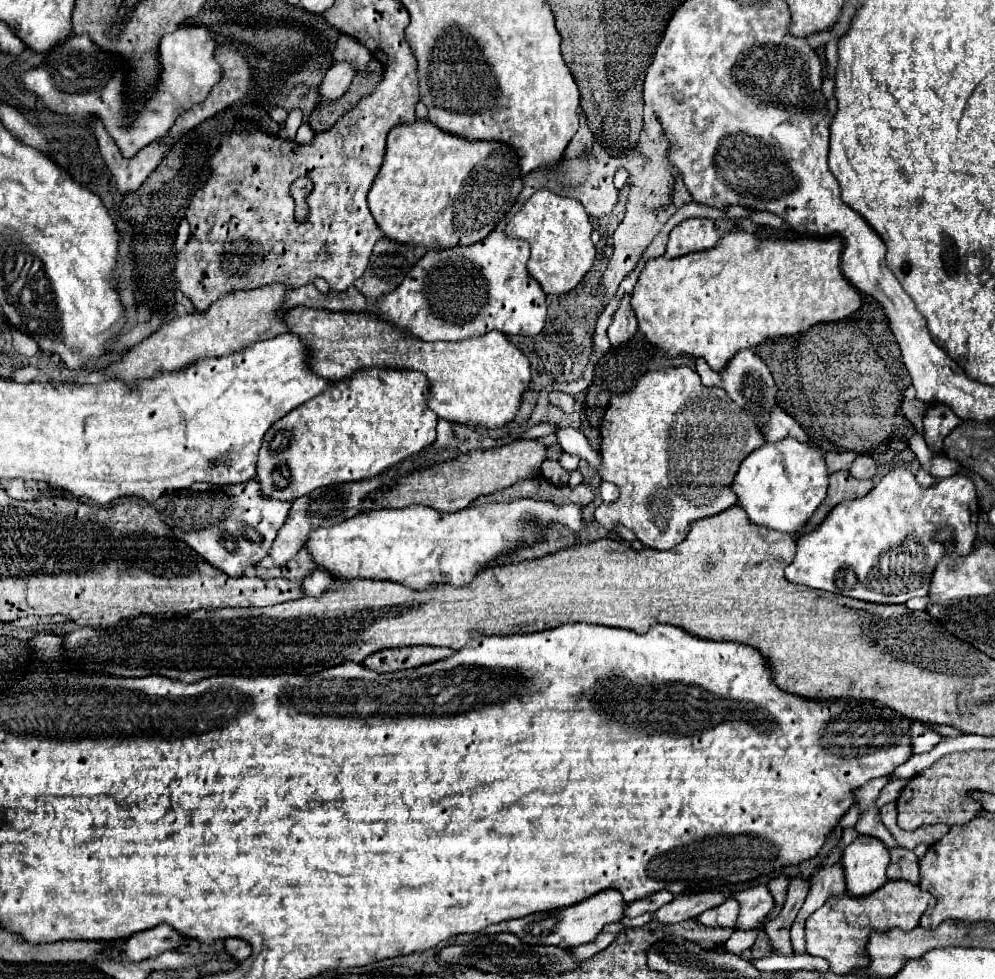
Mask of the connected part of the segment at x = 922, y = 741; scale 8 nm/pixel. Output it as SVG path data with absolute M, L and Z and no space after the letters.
M913 722L913 752L915 754L923 754L933 750L933 746L937 746L937 742L941 742L943 736L937 734L937 730L931 730L929 726L921 724L921 722Z

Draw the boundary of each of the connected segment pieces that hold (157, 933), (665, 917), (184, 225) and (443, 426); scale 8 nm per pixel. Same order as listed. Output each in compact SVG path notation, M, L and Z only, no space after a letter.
M159 924L157 928L137 932L125 940L125 956L129 960L145 960L157 954L163 954L167 950L177 950L183 944L185 936L181 936L177 930L173 930L167 924Z
M701 892L701 894L681 894L675 896L669 904L661 906L657 912L653 912L653 920L661 924L677 924L689 918L695 918L697 914L705 912L707 908L715 908L721 904L729 894L721 892Z
M185 218L181 220L177 229L177 236L175 236L175 249L177 251L184 248L189 240L191 234L190 225Z
M439 418L439 424L437 424L437 440L433 442L431 450L443 450L443 448L455 448L457 440L453 436L453 424L449 420L443 420Z

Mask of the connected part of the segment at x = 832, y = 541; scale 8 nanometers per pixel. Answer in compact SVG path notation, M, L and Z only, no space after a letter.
M893 466L867 496L841 502L813 532L797 538L797 554L785 568L785 578L793 584L863 602L905 604L929 592L935 564L947 554L943 544L933 540L941 528L955 530L957 546L951 554L953 560L959 560L973 548L977 536L973 480L955 474L939 480L933 488L921 488L909 466Z

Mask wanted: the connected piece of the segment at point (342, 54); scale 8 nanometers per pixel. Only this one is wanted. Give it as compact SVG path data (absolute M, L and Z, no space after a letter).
M341 34L341 38L337 40L337 48L333 52L333 60L335 62L351 62L355 64L357 72L361 72L363 68L367 68L367 64L371 62L371 52L361 44L357 42L355 38L347 36L347 34Z

